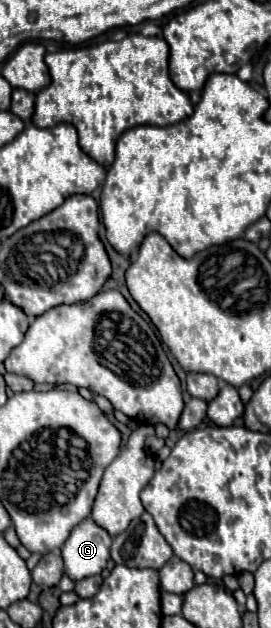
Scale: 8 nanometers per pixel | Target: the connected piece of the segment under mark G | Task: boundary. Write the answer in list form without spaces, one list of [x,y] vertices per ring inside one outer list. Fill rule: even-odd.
[[[92,518],[82,520],[62,546],[64,572],[72,580],[100,574],[110,558],[112,536]]]

